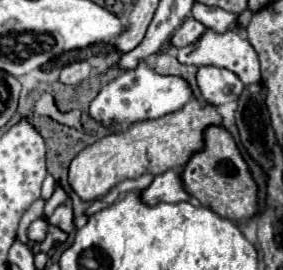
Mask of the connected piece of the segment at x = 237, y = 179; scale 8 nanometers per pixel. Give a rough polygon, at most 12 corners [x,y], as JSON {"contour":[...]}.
{"contour":[[223,126],[181,170],[189,196],[231,222],[257,212],[257,186]]}

